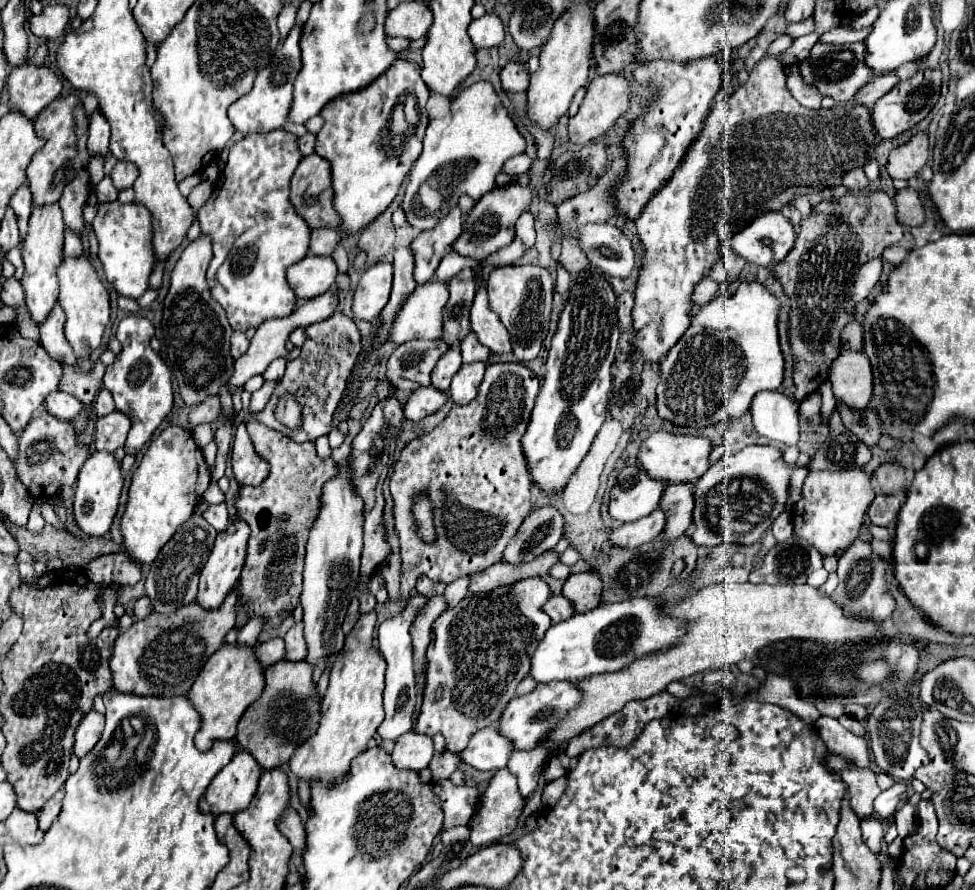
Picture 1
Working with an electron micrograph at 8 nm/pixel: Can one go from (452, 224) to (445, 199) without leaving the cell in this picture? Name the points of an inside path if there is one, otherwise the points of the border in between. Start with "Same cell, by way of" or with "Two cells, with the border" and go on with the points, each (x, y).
Two cells, with the border (420, 231), (434, 229), (434, 226), (437, 226), (438, 222), (442, 221), (442, 218), (445, 218), (451, 209), (459, 205)

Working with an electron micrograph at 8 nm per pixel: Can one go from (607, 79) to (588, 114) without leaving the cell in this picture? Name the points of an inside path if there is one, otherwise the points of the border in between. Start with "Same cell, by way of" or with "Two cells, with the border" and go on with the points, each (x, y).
Same cell, by way of (604, 94)

